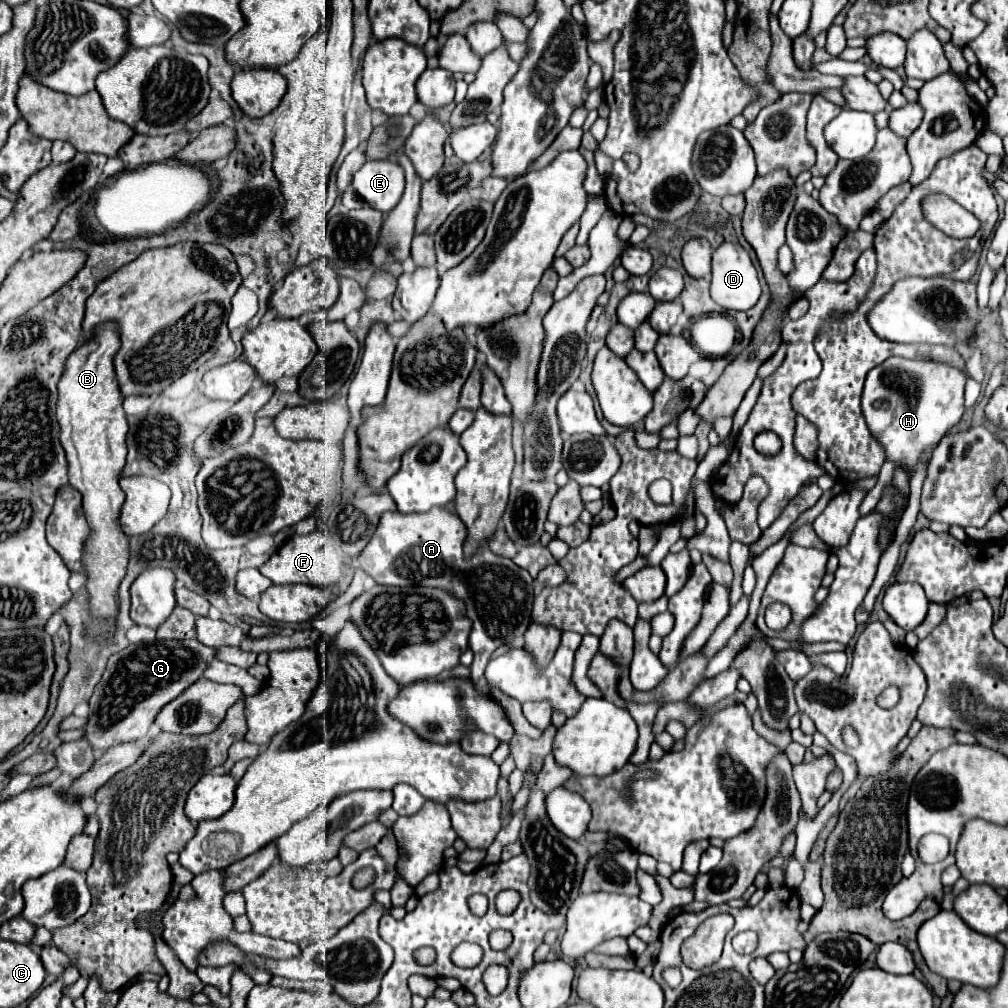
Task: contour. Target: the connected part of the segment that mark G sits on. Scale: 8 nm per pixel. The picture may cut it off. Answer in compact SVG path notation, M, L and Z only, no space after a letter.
M198 640L138 642L110 656L90 698L90 716L84 726L84 738L90 742L94 752L104 752L116 744L144 738L160 708L196 682L212 658L214 650Z

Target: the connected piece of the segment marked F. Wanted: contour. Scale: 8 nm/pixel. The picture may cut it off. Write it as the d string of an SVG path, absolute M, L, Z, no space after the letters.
M318 530L310 534L294 534L270 560L260 568L274 584L310 584L328 588L336 584L344 572L344 556L332 546L330 538Z

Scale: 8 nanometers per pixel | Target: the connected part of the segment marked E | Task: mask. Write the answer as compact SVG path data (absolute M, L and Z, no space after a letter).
M366 160L354 174L352 188L380 212L390 212L402 198L404 172L390 160Z

